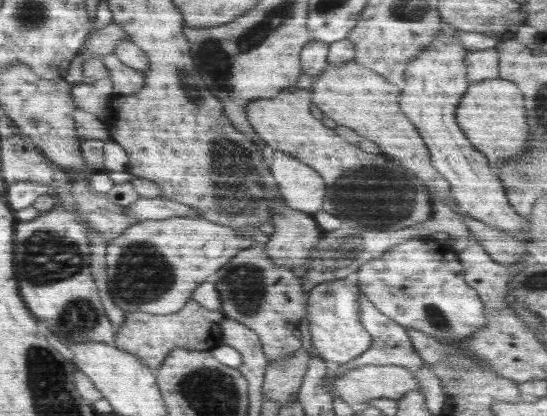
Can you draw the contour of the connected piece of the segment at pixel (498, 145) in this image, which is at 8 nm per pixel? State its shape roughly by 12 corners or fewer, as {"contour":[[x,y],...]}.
{"contour":[[474,83],[456,123],[491,167],[526,151],[522,91]]}

